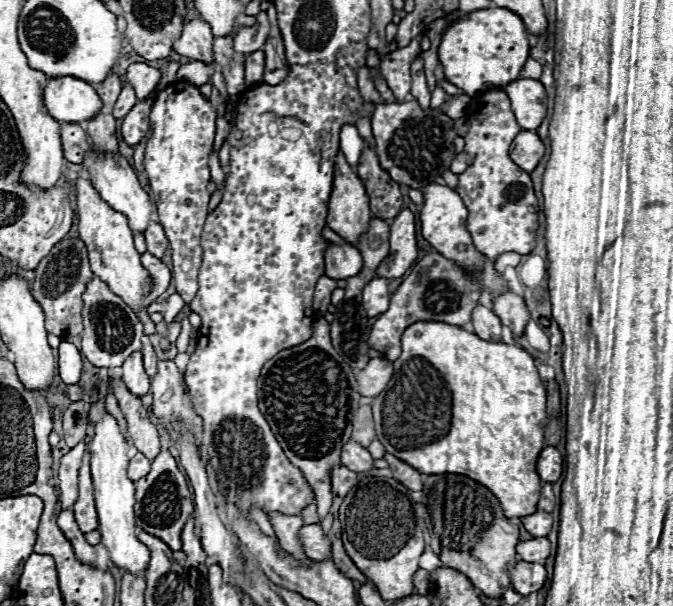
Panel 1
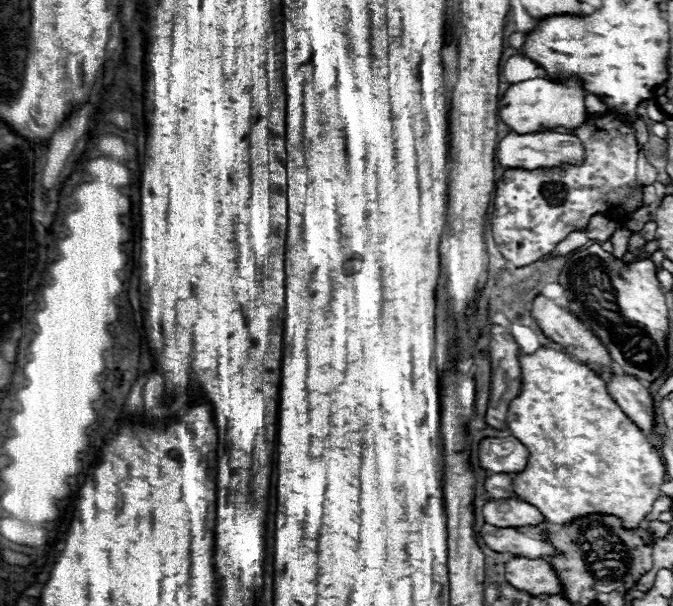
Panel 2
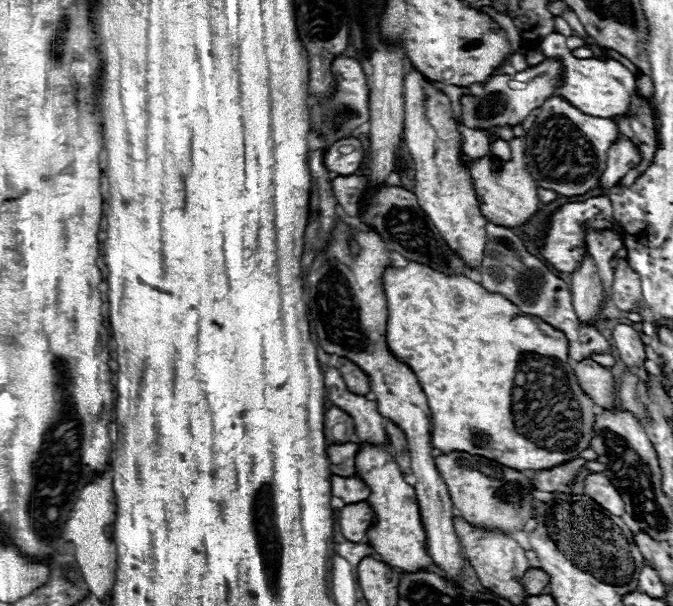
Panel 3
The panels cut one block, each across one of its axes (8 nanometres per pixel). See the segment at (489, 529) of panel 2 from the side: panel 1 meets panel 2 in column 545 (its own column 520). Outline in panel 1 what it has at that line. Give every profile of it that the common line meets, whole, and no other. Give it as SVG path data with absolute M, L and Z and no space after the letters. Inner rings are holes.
M532 538L516 544L516 552L526 562L544 562L550 556L550 542L546 538Z

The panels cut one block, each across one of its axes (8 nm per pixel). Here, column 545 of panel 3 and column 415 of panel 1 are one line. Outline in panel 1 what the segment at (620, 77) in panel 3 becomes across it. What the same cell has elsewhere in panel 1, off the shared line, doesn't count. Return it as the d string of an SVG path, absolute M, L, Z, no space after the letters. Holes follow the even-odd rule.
M416 36L410 46L390 52L380 60L380 74L386 78L390 90L398 100L404 100L410 92L410 62L420 52L422 36Z

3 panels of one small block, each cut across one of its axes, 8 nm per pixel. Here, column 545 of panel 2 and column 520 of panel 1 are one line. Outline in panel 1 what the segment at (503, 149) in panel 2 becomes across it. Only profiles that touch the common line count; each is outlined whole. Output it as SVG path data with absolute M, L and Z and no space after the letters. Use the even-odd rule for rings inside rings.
M522 130L514 142L512 142L512 150L510 150L510 158L526 172L532 172L538 162L544 156L544 144L538 138L538 134L530 132L530 130Z

